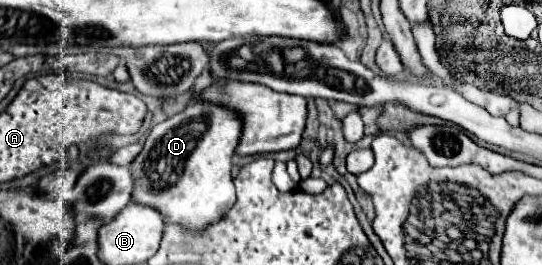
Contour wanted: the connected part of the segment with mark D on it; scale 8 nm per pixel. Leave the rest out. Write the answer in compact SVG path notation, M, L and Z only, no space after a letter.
M213 101L189 103L185 111L155 125L145 141L143 151L131 163L133 177L135 177L133 201L143 205L153 205L155 209L161 209L161 213L165 215L165 223L179 223L197 233L205 229L205 225L219 221L229 211L229 207L233 207L235 201L231 159L235 155L235 147L239 145L241 131L243 131L241 115L235 109L223 107Z

